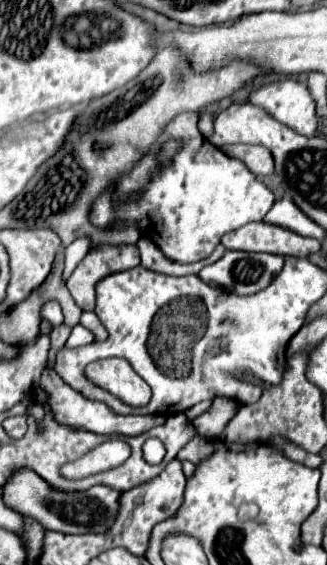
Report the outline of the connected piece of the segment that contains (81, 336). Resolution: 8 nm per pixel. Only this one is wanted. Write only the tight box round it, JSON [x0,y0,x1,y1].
[67,324,95,348]

